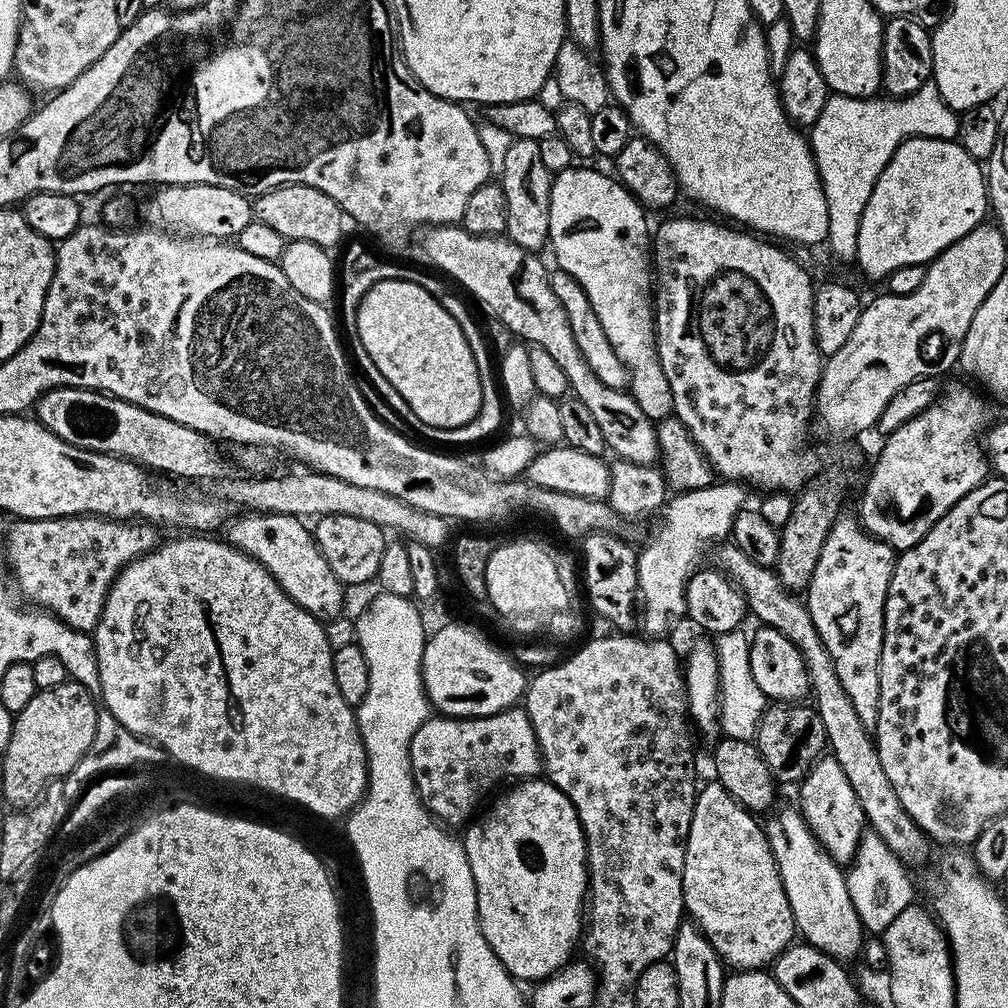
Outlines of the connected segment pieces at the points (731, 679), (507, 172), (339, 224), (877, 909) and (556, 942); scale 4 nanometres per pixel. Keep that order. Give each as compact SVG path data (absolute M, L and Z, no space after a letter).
M744 630L724 632L721 636L715 637L714 651L720 667L719 731L730 739L751 741L770 701L765 696L762 686L754 682L754 674L750 671L749 633L747 631L744 633Z
M513 139L512 145L506 153L505 169L498 176L499 184L506 194L506 236L518 246L528 252L539 253L540 247L549 243L548 231L550 230L550 190L552 189L553 173L542 166L542 150L539 140Z
M283 184L255 197L254 216L266 226L278 230L285 241L314 242L314 246L329 250L335 249L335 244L343 238L346 223L344 211L330 194L322 194L322 190L314 190L314 186L305 184Z
M871 830L865 831L860 839L856 856L847 869L850 902L854 902L854 910L862 922L865 933L881 934L890 922L898 917L914 902L912 896L912 880L908 877L909 869L882 842L882 838Z
M529 778L523 782L517 783L492 809L489 810L488 816L484 816L480 821L467 825L468 833L462 836L462 843L466 850L466 858L470 862L470 874L474 874L474 886L476 887L476 909L480 919L480 929L486 938L486 942L494 950L494 954L502 962L502 966L517 981L535 982L544 980L548 976L563 968L565 964L573 959L572 951L578 948L582 940L582 933L586 927L586 897L588 895L588 843L584 840L584 831L580 825L578 814L562 794L553 784L548 783L544 778Z

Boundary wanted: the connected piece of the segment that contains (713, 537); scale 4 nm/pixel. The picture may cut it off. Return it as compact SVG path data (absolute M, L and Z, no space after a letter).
M708 482L702 490L682 492L667 501L660 529L653 534L652 541L644 549L639 549L636 557L640 583L638 596L642 601L642 628L644 624L643 631L649 637L663 637L672 620L685 615L684 592L688 589L688 580L698 571L700 551L703 548L711 549L731 533L734 518L746 504L744 491L745 485L740 482Z

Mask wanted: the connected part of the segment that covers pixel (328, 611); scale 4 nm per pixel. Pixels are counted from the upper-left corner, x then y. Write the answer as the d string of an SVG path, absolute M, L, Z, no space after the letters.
M266 512L263 514L244 514L236 521L233 519L227 525L227 543L233 544L236 548L241 548L248 556L252 556L310 614L314 614L321 622L329 622L344 608L345 585L340 583L340 579L330 570L330 562L322 558L322 554L316 545L316 537L310 531L303 519L298 516L287 516L277 512Z

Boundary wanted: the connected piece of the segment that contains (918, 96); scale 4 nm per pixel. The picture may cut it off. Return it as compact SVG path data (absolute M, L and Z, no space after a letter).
M935 82L923 84L914 94L895 98L865 98L863 96L829 95L821 117L812 125L809 133L809 144L812 155L816 157L816 169L820 171L820 181L826 194L826 210L828 211L829 248L840 260L855 261L858 250L858 226L862 226L862 210L866 210L866 202L870 202L870 194L874 190L874 182L878 182L878 174L886 170L886 162L898 150L902 142L915 136L938 138L939 140L956 140L960 117L955 108L942 98Z

